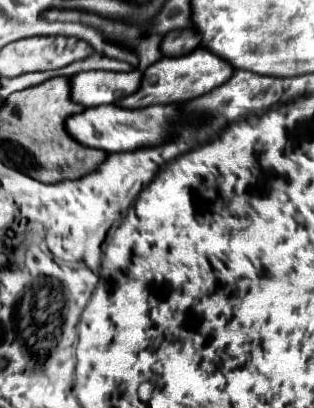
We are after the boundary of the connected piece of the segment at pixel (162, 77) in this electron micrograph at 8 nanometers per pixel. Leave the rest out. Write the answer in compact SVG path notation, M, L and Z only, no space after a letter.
M203 47L193 49L187 55L181 57L161 57L157 63L149 65L143 71L141 77L141 85L135 93L127 95L125 99L121 99L117 103L117 107L123 109L141 109L147 105L171 105L171 103L185 103L189 99L195 99L215 87L219 87L221 83L225 83L231 77L233 69L227 61L215 57L213 53L209 53Z

